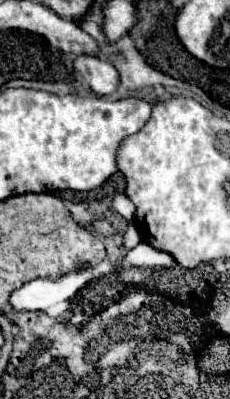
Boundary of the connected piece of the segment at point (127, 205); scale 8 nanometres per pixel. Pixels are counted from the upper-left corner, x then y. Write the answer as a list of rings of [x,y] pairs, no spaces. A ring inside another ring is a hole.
[[[115,194],[115,198],[113,198],[113,208],[115,208],[115,210],[117,210],[125,220],[133,222],[135,206],[133,206],[133,202],[131,202],[125,194]]]

